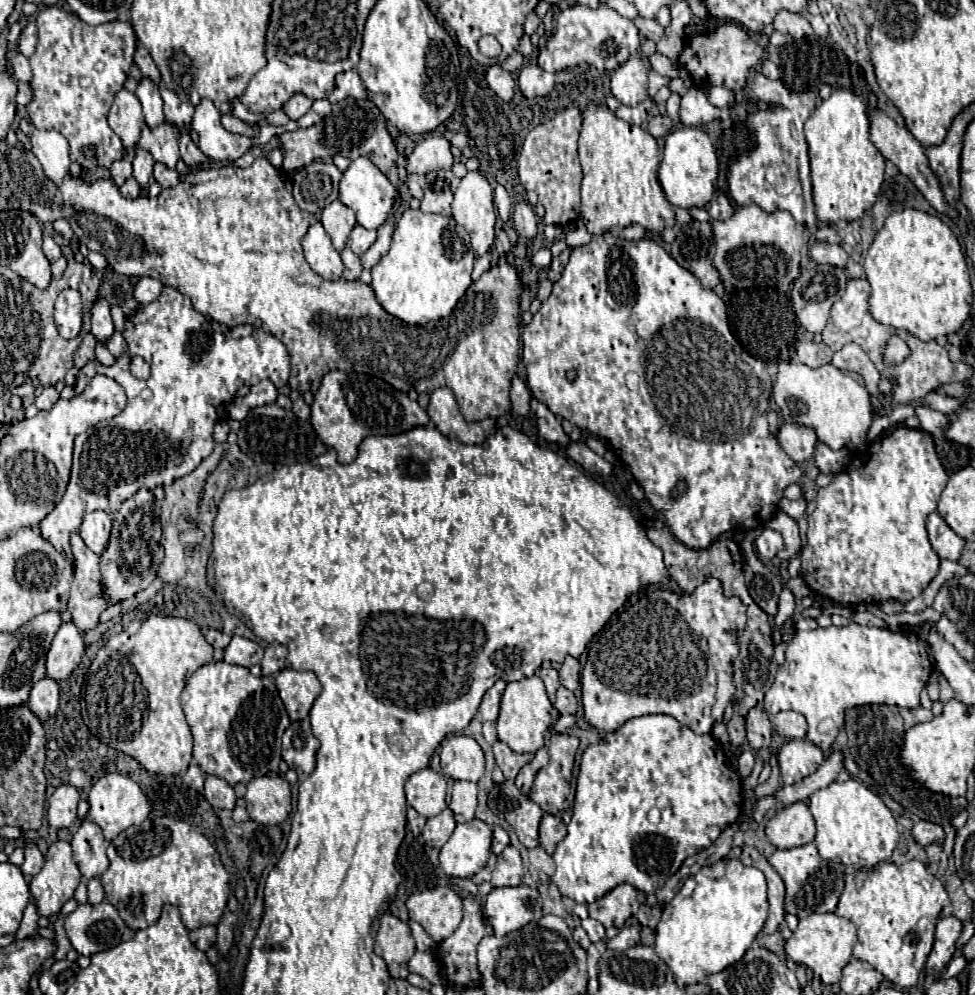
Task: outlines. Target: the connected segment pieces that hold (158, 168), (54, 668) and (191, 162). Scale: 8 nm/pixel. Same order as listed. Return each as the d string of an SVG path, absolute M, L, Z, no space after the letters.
M157 162L153 167L154 179L163 186L163 188L173 188L179 184L179 172L165 168L165 164Z
M73 622L63 624L47 652L47 676L53 680L65 680L79 666L83 652L85 642L81 630Z
M189 126L181 128L179 130L179 148L181 148L181 158L183 162L189 166L189 168L197 168L203 160L205 160L205 154L197 148L197 144L191 140L189 136Z

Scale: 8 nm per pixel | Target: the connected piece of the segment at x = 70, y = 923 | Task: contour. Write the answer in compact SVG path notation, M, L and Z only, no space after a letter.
M83 904L65 918L65 932L73 948L83 956L109 950L121 942L125 922L113 904Z

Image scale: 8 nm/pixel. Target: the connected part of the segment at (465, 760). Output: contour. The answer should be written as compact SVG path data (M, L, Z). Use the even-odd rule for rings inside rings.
M449 734L441 742L441 768L453 780L477 782L485 772L483 750L471 736Z

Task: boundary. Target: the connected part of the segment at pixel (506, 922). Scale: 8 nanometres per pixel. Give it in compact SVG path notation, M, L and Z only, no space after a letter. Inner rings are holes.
M531 886L493 888L485 900L485 916L495 930L495 936L505 936L529 924L541 914L541 896Z

